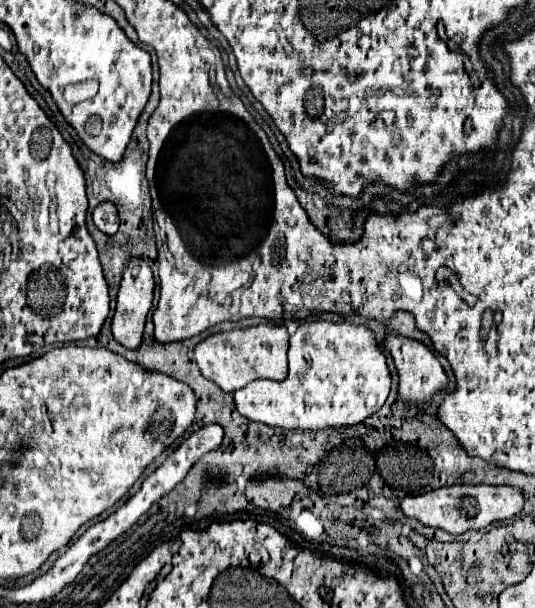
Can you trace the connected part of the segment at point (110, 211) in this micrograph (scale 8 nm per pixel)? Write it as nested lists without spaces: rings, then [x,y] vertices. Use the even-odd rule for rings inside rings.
[[[101,202],[91,212],[93,224],[107,236],[113,236],[119,230],[119,216],[117,206],[113,202]]]

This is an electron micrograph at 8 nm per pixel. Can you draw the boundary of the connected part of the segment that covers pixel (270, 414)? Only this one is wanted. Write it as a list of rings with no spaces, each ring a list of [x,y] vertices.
[[[347,320],[301,322],[288,350],[289,376],[283,382],[255,380],[233,394],[237,412],[247,420],[285,430],[341,428],[361,424],[385,404],[391,372],[369,326]]]

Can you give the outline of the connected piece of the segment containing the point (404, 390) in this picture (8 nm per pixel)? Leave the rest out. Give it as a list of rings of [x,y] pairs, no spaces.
[[[387,336],[383,346],[391,352],[397,372],[399,372],[399,398],[401,400],[417,400],[417,402],[429,402],[439,390],[447,386],[447,376],[439,364],[439,360],[433,356],[433,352],[413,340],[413,338],[403,338],[403,336]]]

